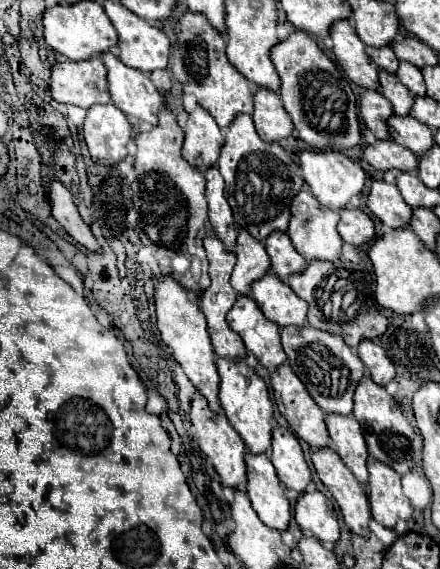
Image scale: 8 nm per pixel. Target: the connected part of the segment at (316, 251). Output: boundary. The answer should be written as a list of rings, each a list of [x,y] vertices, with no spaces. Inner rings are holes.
[[[302,189],[290,207],[292,215],[290,215],[290,225],[288,225],[288,237],[292,239],[292,245],[296,247],[296,251],[310,263],[310,261],[338,261],[340,253],[342,253],[342,237],[336,231],[336,223],[340,219],[340,215],[332,209],[326,209],[322,205],[318,205],[318,199],[308,191]]]

